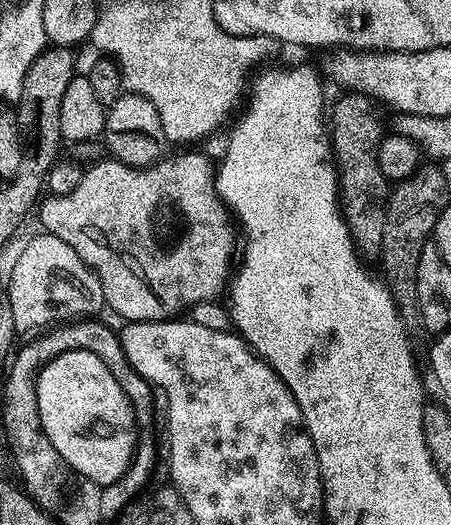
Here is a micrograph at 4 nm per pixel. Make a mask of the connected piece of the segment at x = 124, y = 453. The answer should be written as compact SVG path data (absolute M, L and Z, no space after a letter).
M64 352L42 368L38 373L37 385L39 420L43 421L43 433L47 433L59 457L63 457L71 469L95 481L98 488L117 483L131 465L133 452L137 450L137 425L132 406L107 365L103 365L95 353Z

